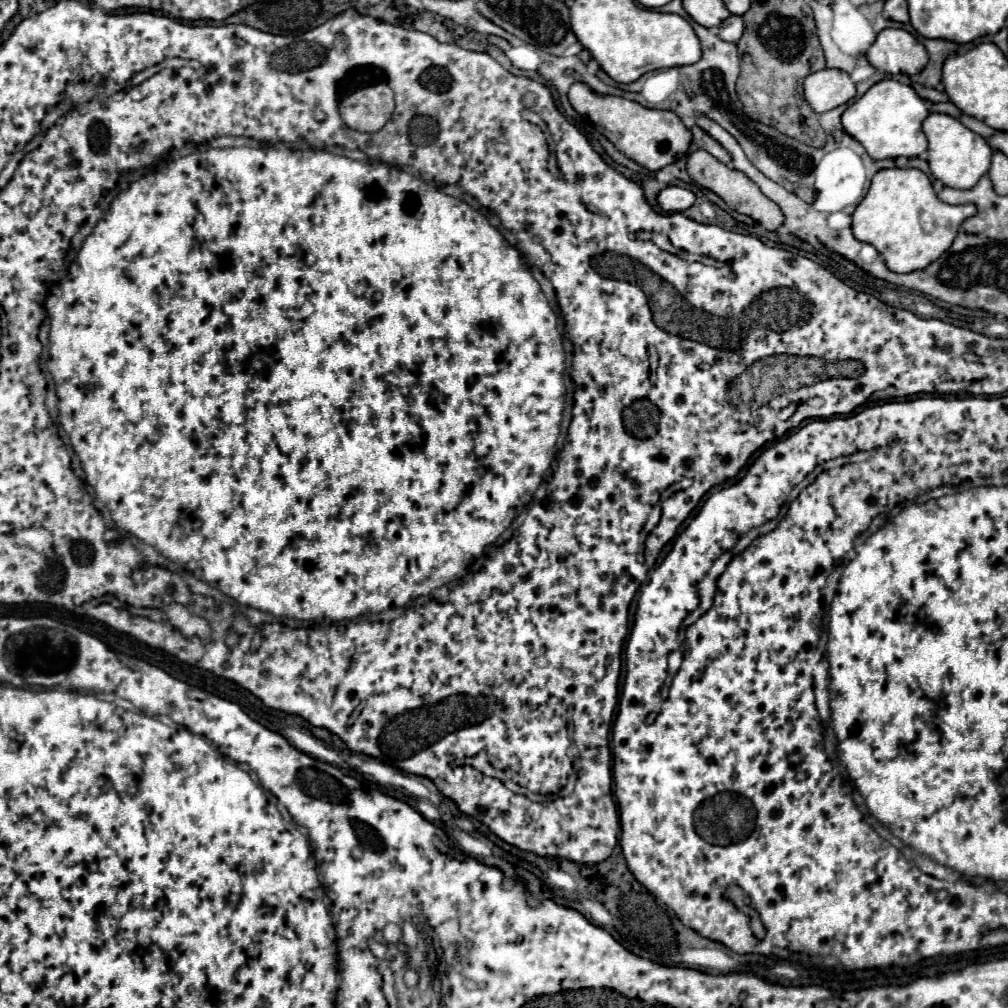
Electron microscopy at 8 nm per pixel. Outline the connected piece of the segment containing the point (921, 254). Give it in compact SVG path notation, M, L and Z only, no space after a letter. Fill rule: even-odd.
M916 168L880 170L870 190L852 214L852 232L858 240L872 244L892 272L906 274L922 270L940 258L958 234L960 224L976 214L976 204L950 206L938 200L930 178Z

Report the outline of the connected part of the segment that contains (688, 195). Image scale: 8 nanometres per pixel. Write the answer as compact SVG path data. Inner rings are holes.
M666 186L658 194L658 202L660 202L662 210L666 210L666 212L682 212L682 210L688 210L696 202L696 196L694 196L694 192L690 192L686 188Z

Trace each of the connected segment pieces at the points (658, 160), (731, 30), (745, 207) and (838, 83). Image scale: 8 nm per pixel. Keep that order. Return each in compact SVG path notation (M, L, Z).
M582 82L572 84L568 98L576 112L580 112L582 116L588 116L594 124L604 128L602 134L620 152L624 152L628 158L648 168L650 172L658 172L660 168L676 162L680 156L686 156L690 148L692 132L682 124L682 120L674 112L650 110L650 108L640 106L638 102L626 100L620 96L600 96Z
M730 16L718 28L718 36L722 40L726 40L726 42L738 42L740 36L742 36L742 32L744 32L744 22L742 22L740 16Z
M698 150L694 154L688 156L688 164L686 164L688 174L692 176L692 180L696 180L700 186L716 192L732 210L746 214L750 218L754 218L756 222L760 222L766 230L778 230L784 224L784 214L780 212L780 206L772 200L768 200L760 188L748 178L744 176L744 172L740 170L730 170L726 164L722 164L720 160L716 160L712 154L708 154L706 150Z
M824 68L804 80L804 96L810 108L822 114L852 100L856 96L856 84L848 72Z

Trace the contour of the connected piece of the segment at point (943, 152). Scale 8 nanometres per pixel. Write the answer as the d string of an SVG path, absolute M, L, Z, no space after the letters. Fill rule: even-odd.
M930 114L924 124L924 134L928 138L928 164L930 172L936 180L942 180L950 188L972 188L988 170L992 160L992 148L990 144L964 124L960 120L948 116L948 114Z

